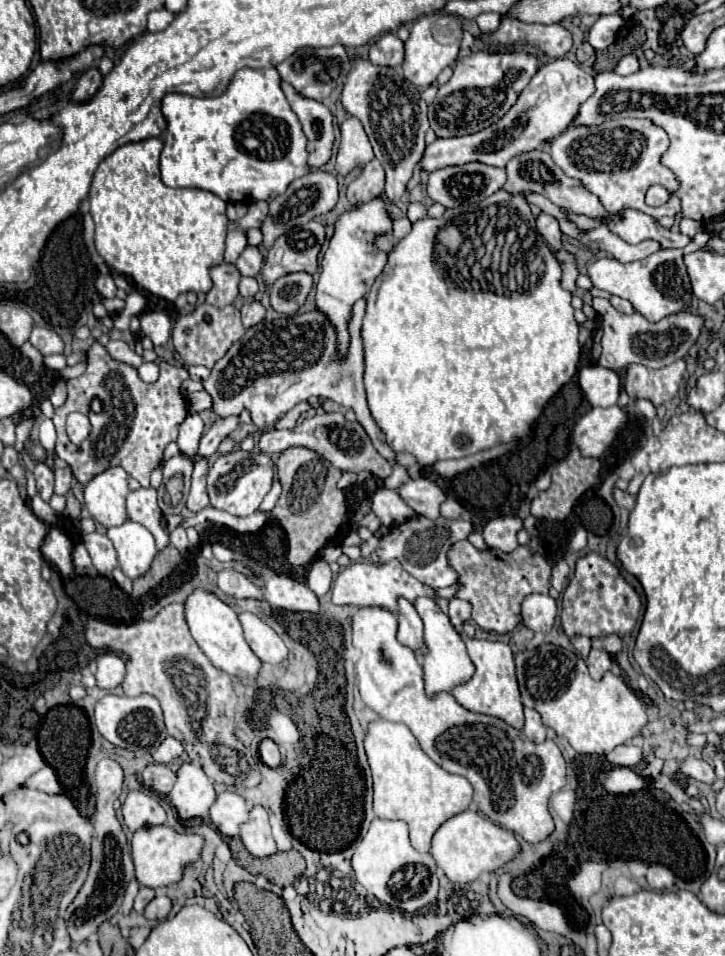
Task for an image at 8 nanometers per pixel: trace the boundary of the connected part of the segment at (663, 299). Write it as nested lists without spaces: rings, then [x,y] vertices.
[[[697,233],[695,237],[691,237],[689,245],[683,249],[663,249],[659,253],[653,253],[651,257],[645,257],[633,263],[621,263],[621,261],[615,261],[613,257],[603,257],[603,259],[593,261],[587,267],[587,275],[597,289],[603,289],[611,295],[627,299],[633,305],[633,309],[639,311],[645,319],[659,321],[671,313],[677,313],[689,307],[691,283],[687,277],[687,267],[685,267],[683,257],[685,253],[703,249],[707,241],[709,241],[707,233]]]

